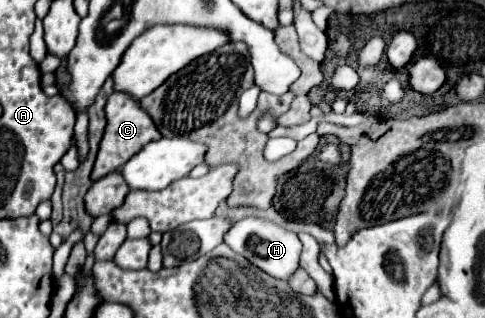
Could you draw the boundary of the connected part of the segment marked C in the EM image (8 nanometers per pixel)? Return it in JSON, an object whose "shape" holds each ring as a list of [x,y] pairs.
{"shape":[[[115,91],[107,99],[105,117],[107,117],[107,125],[105,125],[103,139],[99,143],[99,153],[97,153],[93,171],[91,171],[91,181],[97,181],[97,179],[117,171],[121,165],[125,165],[125,161],[129,161],[147,143],[151,143],[155,139],[161,139],[161,133],[153,125],[151,117],[147,113],[143,113],[143,109],[139,109],[139,103],[135,99],[131,99],[129,95],[125,95],[125,93]]]}

